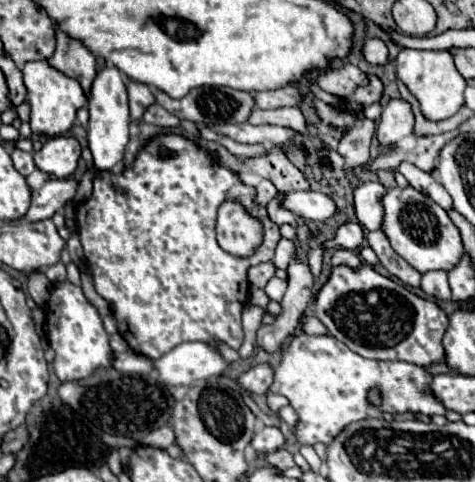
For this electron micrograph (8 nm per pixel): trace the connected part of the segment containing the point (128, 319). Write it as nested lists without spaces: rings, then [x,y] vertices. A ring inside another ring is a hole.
[[[159,133],[151,137],[129,167],[119,171],[97,171],[93,195],[75,207],[75,221],[95,289],[109,301],[119,333],[133,351],[149,359],[159,359],[183,341],[213,343],[213,339],[221,339],[233,349],[239,349],[243,343],[241,309],[249,299],[247,271],[253,265],[271,261],[275,245],[281,239],[279,227],[269,219],[265,205],[259,205],[255,197],[255,187],[245,185],[235,171],[215,161],[199,143],[179,133]],[[227,197],[239,197],[249,213],[263,219],[265,237],[251,259],[231,257],[221,251],[215,239],[217,209]]]

